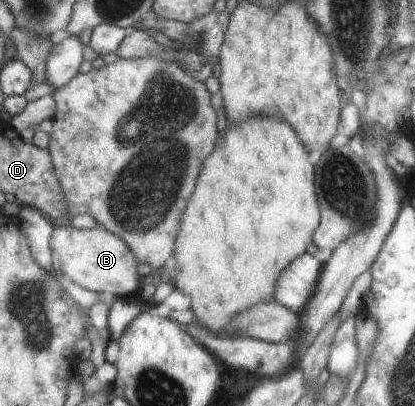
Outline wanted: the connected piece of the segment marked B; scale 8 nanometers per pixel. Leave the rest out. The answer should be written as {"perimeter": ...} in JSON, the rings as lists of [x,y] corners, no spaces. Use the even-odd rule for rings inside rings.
{"perimeter":[[[63,221],[55,223],[48,237],[48,247],[57,270],[78,287],[111,293],[113,297],[126,297],[137,291],[144,281],[136,271],[138,262],[130,249],[104,228],[72,229]]]}

